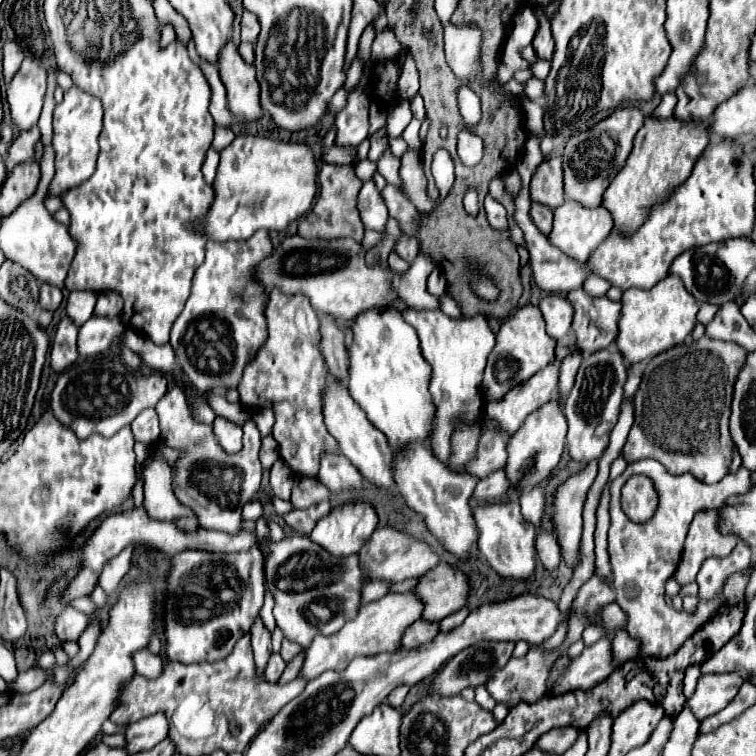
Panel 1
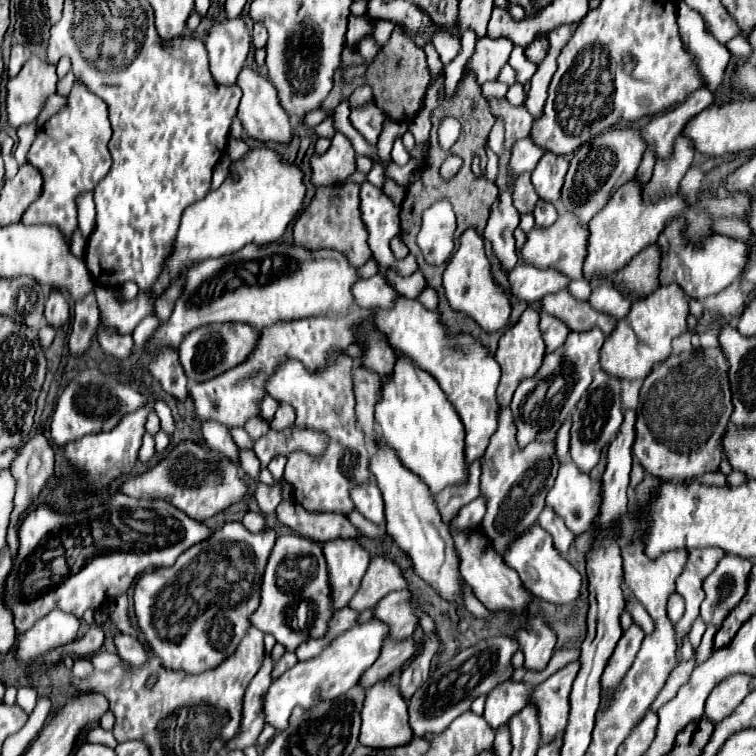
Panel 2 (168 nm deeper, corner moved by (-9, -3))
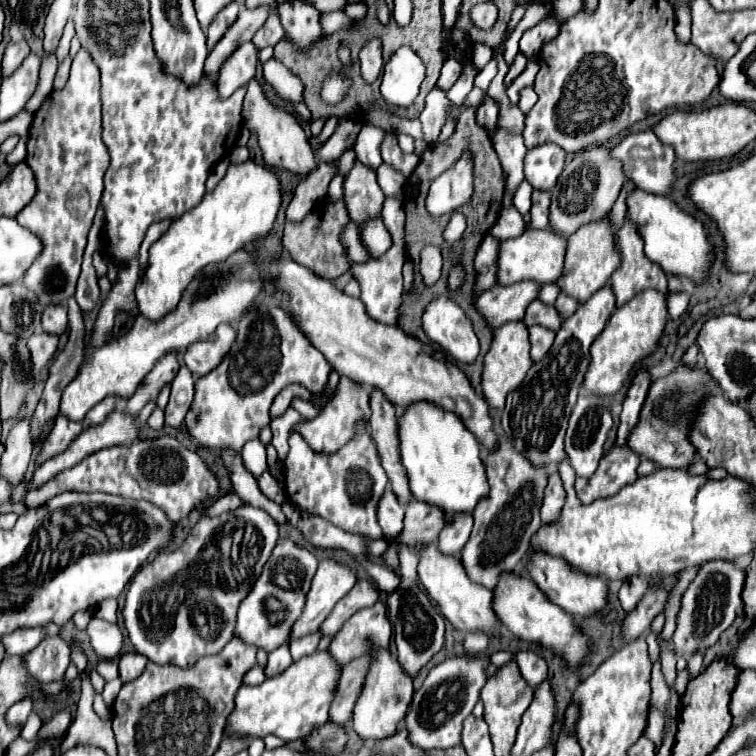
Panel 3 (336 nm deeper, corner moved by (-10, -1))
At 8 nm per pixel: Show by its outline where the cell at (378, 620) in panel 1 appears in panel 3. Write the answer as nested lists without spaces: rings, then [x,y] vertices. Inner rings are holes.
[[[317,652],[293,662],[283,674],[267,678],[259,686],[241,686],[235,696],[235,708],[227,718],[225,736],[233,738],[265,738],[275,734],[285,742],[305,738],[315,728],[327,722],[335,684],[341,666],[327,652]]]

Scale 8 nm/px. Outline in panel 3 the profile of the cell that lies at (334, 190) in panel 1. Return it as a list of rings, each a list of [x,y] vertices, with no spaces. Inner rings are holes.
[[[339,200],[335,204],[333,202],[323,202],[303,222],[299,222],[299,224],[287,222],[285,224],[283,248],[287,248],[287,252],[291,254],[291,258],[297,264],[307,266],[317,276],[329,278],[333,282],[335,278],[339,278],[341,274],[345,274],[349,270],[345,248],[339,242],[339,234],[345,228],[347,222],[349,222],[349,214],[347,214],[347,208],[345,208],[343,200]]]

